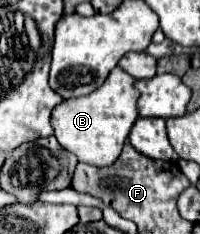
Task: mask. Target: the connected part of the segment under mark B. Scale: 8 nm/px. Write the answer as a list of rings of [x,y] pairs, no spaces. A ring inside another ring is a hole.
[[[119,66],[111,70],[111,74],[107,76],[105,84],[97,90],[97,92],[91,92],[89,96],[81,96],[81,98],[71,98],[71,100],[63,100],[51,114],[51,126],[55,130],[55,138],[57,142],[71,154],[77,156],[79,162],[85,162],[85,164],[93,164],[93,166],[109,166],[117,160],[117,156],[121,154],[123,150],[123,144],[135,124],[135,120],[139,118],[137,114],[137,90],[133,88],[133,78],[123,72]]]

